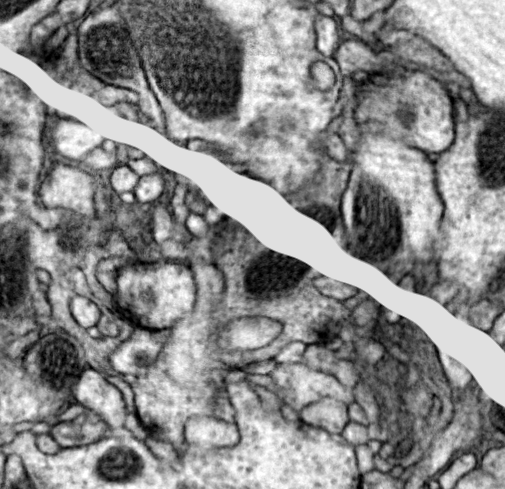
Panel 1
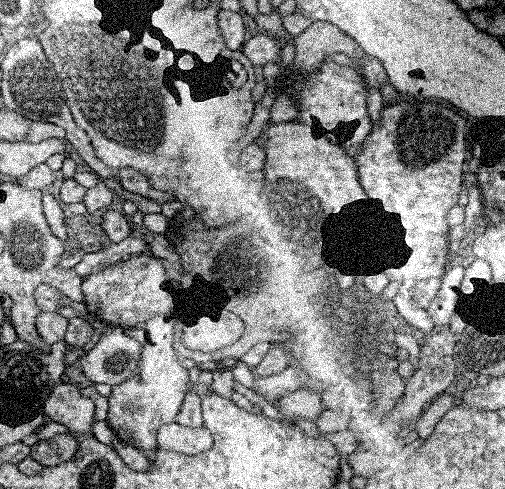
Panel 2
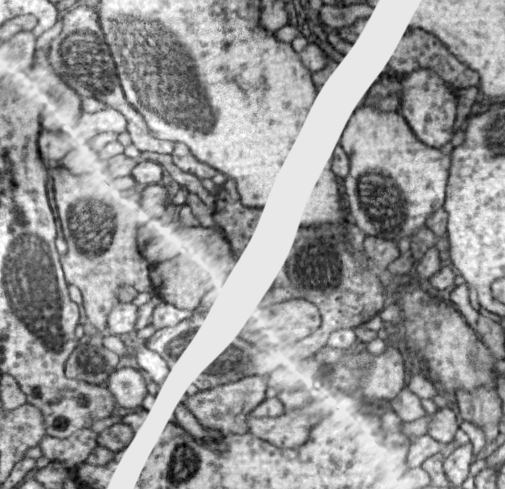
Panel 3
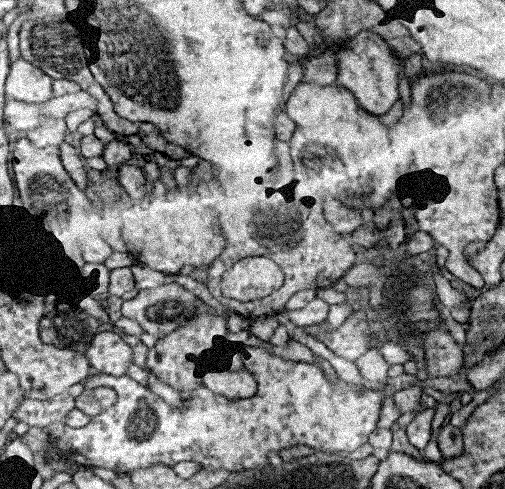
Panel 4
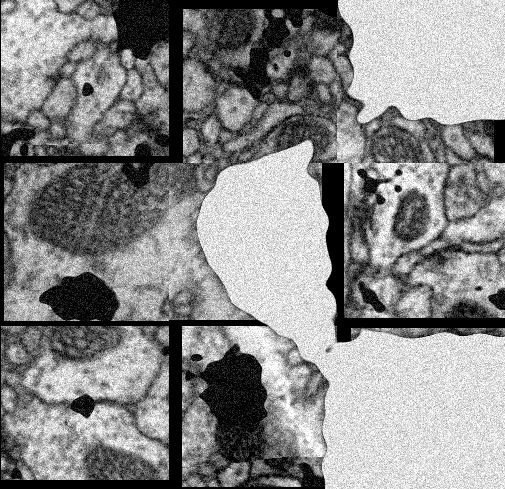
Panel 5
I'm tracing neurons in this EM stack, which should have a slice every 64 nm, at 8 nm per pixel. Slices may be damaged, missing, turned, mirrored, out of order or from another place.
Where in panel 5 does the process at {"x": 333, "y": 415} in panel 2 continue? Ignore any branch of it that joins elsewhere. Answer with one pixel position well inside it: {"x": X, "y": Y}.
{"x": 35, "y": 120}

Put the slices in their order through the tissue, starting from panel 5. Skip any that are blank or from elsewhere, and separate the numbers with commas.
5, 1, 2, 4, 3

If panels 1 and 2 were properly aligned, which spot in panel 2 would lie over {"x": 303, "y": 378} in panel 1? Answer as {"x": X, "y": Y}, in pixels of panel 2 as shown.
{"x": 269, "y": 377}

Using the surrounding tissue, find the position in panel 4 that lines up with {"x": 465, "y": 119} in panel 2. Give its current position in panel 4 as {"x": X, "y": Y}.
{"x": 492, "y": 84}

